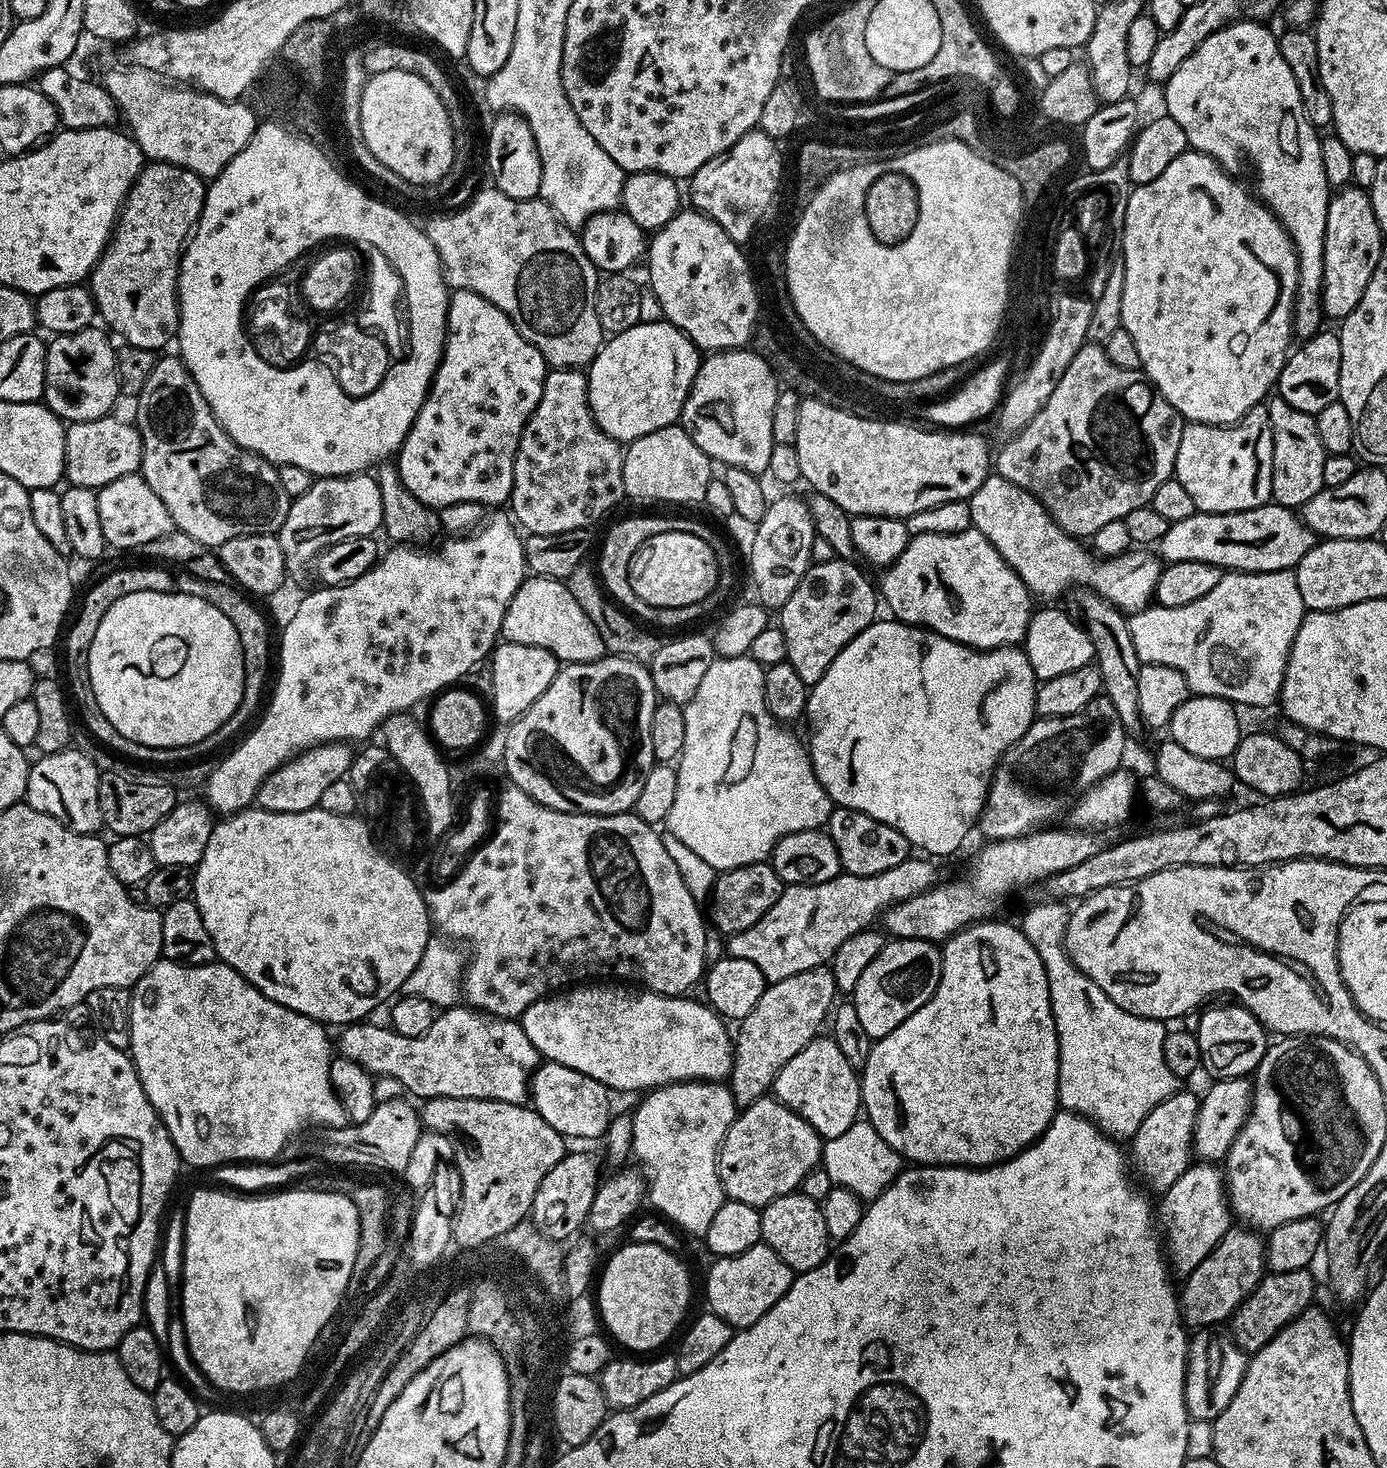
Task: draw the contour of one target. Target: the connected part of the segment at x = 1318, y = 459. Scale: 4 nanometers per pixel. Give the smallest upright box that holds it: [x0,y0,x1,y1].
[1266,394,1326,510]

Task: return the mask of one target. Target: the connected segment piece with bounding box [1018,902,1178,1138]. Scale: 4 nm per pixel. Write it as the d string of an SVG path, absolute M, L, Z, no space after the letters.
M1064 902L1051 903L1030 905L1024 912L1024 921L1019 921L1018 927L1026 934L1030 946L1038 950L1038 958L1042 958L1042 966L1046 970L1060 1059L1059 1107L1065 1112L1078 1112L1085 1116L1107 1136L1131 1138L1146 1118L1146 1114L1150 1114L1150 1110L1154 1110L1158 1102L1170 1098L1170 1094L1178 1090L1177 1073L1172 1072L1164 1061L1165 1021L1142 1018L1138 1014L1122 1010L1122 1006L1113 1002L1093 980L1077 970L1072 959L1064 951L1064 931L1068 929L1069 905Z

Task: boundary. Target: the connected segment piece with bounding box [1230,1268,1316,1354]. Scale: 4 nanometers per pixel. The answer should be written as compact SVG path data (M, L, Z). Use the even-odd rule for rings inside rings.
M1308 1268L1268 1272L1260 1279L1255 1290L1240 1303L1230 1321L1230 1335L1245 1354L1262 1350L1262 1346L1266 1346L1266 1342L1270 1342L1278 1330L1294 1322L1294 1318L1298 1318L1298 1314L1307 1308L1313 1307L1312 1295L1316 1292L1316 1284L1310 1273Z

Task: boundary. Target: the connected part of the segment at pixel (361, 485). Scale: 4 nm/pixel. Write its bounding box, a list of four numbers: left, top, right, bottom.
[279,474,382,574]

